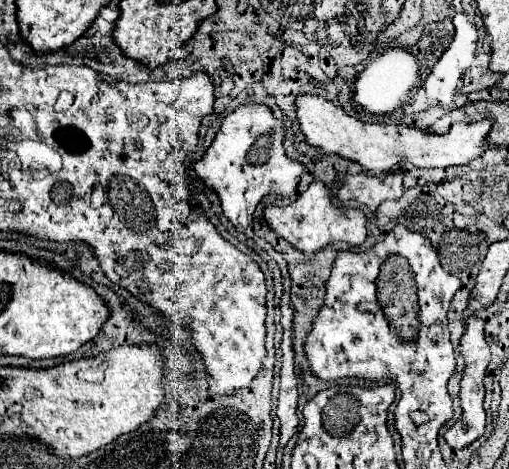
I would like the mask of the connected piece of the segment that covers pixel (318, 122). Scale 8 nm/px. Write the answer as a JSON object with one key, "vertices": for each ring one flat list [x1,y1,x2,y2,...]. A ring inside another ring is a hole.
{"vertices":[[301,94,295,100,297,106,297,120,299,128,305,136,305,142,313,148,321,148,325,154,335,154,345,160,351,160,359,164,363,170,369,170,373,174,389,172,391,166,409,162,417,168,447,168,447,166,461,166,469,164,473,158,481,156,487,150,485,136,489,132,489,126,493,124,491,118,483,118,479,122,455,122,451,124,447,134,427,134,419,128,409,126,383,126,383,124,363,124,345,110,321,96,313,94]]}

